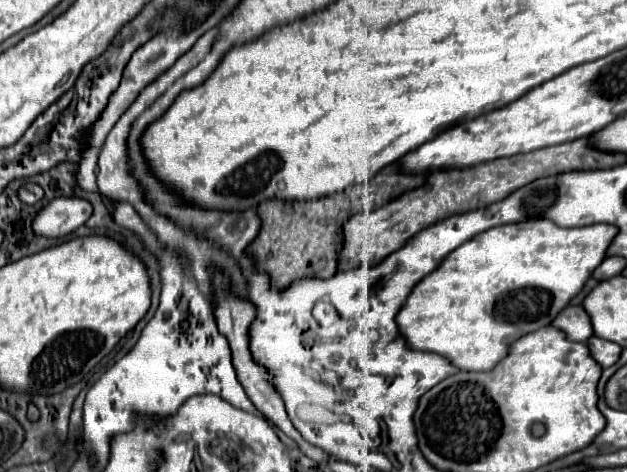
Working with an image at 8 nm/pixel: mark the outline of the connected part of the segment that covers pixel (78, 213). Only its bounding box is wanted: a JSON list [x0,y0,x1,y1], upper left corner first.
[33,196,93,238]

